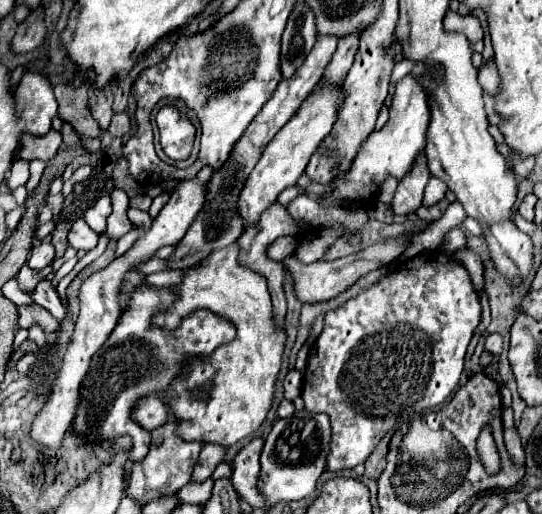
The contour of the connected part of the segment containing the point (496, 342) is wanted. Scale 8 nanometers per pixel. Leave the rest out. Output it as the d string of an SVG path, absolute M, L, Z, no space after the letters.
M489 334L485 340L485 350L499 356L503 350L503 336L501 334Z

